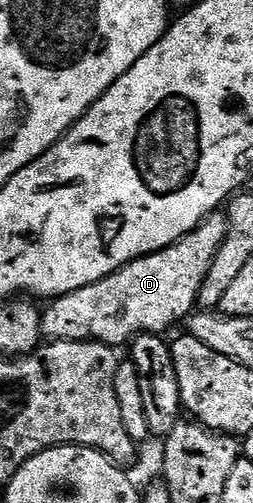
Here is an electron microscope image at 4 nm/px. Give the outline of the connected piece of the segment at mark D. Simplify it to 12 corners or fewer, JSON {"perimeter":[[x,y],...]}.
{"perimeter":[[215,210],[172,246],[42,308],[42,335],[129,345],[195,311],[226,241]]}

